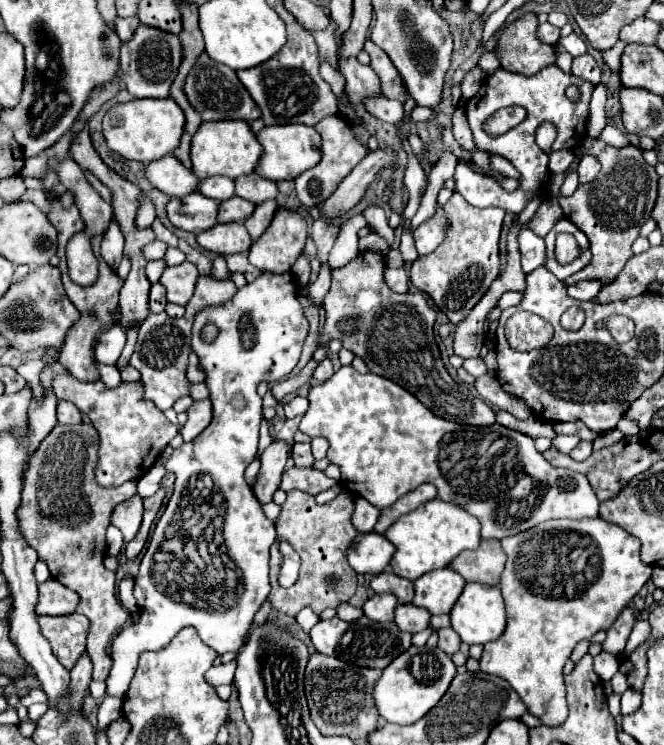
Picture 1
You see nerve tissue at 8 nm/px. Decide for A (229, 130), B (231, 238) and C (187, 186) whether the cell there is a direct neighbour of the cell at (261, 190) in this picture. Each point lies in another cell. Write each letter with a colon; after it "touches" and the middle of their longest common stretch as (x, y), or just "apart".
A: touches (244, 175)
B: apart
C: apart

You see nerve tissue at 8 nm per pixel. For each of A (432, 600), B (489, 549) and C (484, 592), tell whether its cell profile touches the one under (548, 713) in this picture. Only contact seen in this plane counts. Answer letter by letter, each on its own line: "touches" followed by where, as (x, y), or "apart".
A: apart
B: touches (505, 562)
C: touches (505, 613)

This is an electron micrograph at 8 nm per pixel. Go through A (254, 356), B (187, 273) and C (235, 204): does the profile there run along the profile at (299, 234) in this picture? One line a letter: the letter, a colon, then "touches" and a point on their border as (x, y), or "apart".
A: touches (275, 273)
B: apart
C: apart

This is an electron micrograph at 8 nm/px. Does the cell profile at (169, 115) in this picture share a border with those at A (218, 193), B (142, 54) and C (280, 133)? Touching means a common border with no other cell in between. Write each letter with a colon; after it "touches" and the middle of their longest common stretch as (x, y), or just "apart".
A: apart
B: touches (151, 97)
C: apart

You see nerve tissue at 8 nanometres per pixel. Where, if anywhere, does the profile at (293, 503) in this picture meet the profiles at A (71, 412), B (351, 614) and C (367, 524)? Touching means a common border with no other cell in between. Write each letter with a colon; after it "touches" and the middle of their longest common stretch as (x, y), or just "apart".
A: apart
B: touches (341, 602)
C: touches (352, 516)

